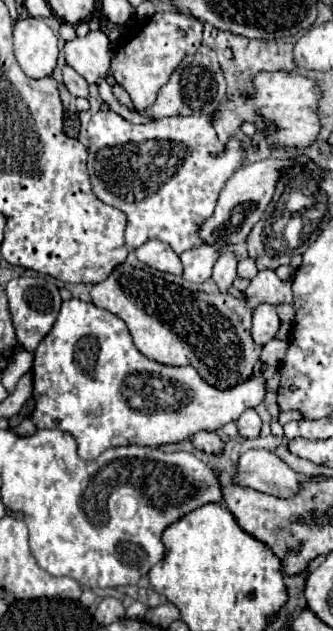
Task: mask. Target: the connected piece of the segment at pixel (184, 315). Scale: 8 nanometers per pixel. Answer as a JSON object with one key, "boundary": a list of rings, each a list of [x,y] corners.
{"boundary":[[[118,265],[104,281],[92,285],[92,303],[118,315],[130,329],[142,355],[162,365],[192,365],[208,385],[230,389],[246,381],[260,359],[262,347],[252,341],[252,309],[260,303],[292,303],[290,281],[280,281],[272,269],[260,271],[246,289],[246,301],[222,293],[192,293],[144,269]]]}

